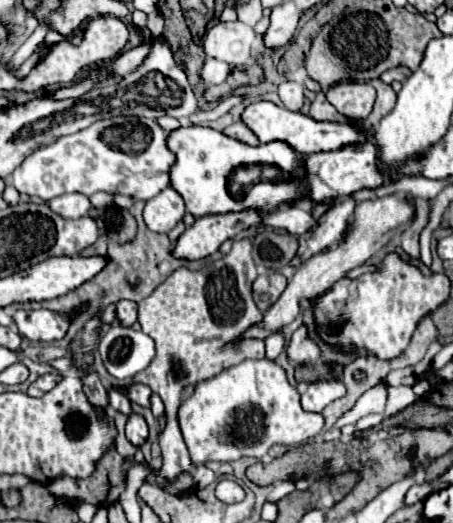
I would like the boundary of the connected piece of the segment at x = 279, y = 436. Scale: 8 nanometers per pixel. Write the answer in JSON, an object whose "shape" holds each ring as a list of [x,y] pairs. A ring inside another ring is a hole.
{"shape":[[[266,358],[244,360],[216,374],[212,380],[196,384],[194,394],[178,410],[178,422],[194,466],[210,460],[230,462],[242,456],[262,458],[270,446],[302,444],[314,438],[324,426],[320,414],[302,410],[298,388],[292,388],[284,370]]]}

